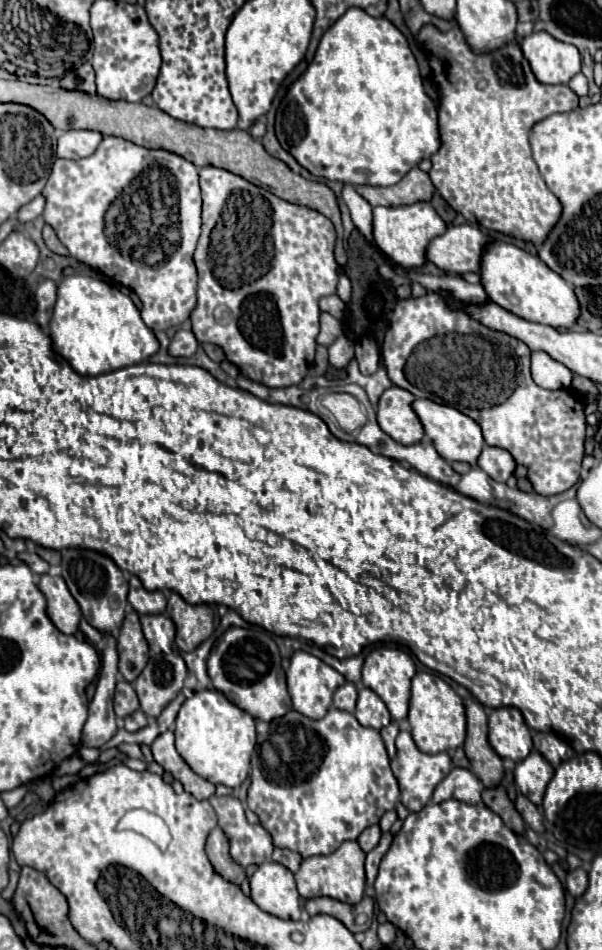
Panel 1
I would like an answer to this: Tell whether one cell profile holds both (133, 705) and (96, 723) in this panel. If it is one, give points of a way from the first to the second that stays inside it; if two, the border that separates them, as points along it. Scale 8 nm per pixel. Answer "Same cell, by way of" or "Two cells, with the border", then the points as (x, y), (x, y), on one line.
Two cells, with the border (120, 722), (114, 710), (114, 694), (118, 678), (121, 677)

